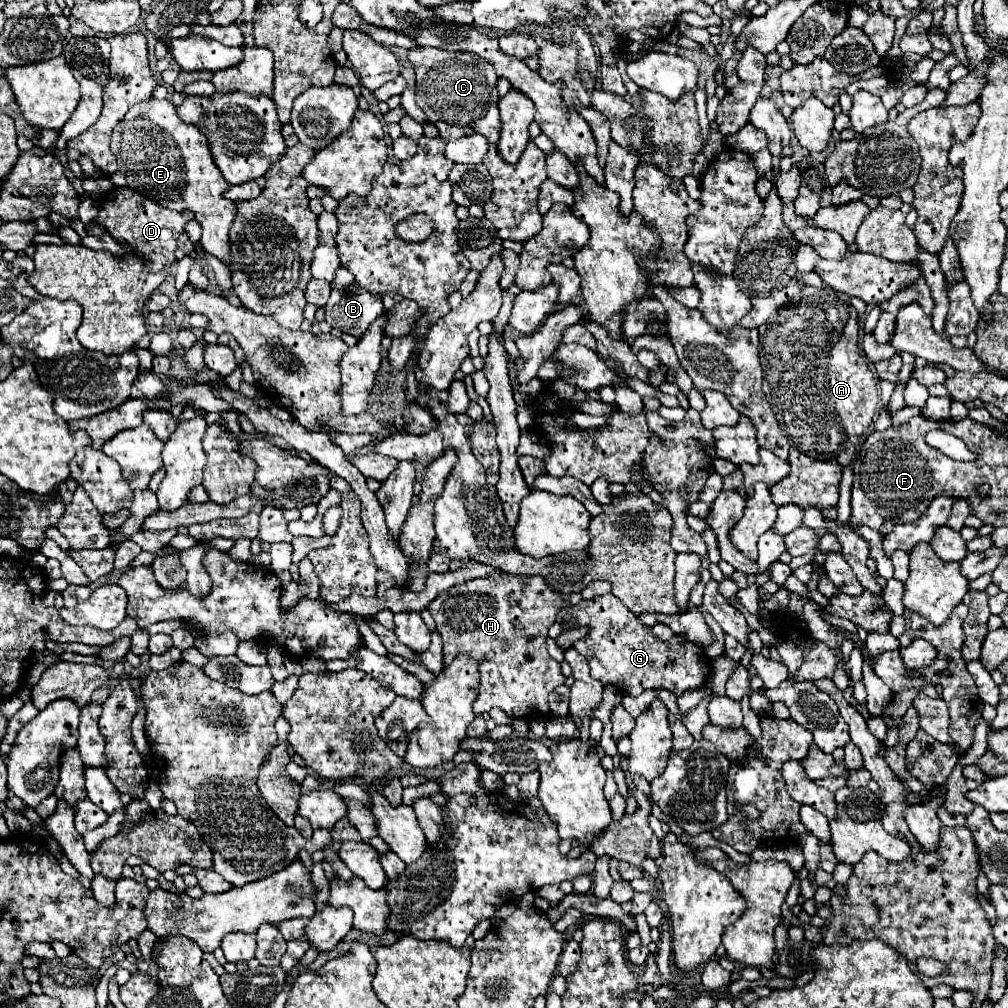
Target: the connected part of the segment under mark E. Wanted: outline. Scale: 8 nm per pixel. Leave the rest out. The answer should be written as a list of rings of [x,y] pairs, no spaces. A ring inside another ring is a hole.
[[[152,97],[134,105],[116,125],[110,147],[116,155],[118,169],[126,175],[128,187],[140,195],[152,197],[164,207],[190,209],[202,227],[202,249],[218,257],[232,271],[228,231],[236,217],[236,205],[224,197],[224,191],[230,185],[222,179],[222,173],[210,155],[206,137],[198,127],[182,123],[168,99],[158,101]]]

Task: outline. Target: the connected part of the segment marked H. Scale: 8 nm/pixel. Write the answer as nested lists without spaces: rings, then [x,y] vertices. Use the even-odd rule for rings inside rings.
[[[494,573],[488,577],[476,577],[460,585],[442,591],[428,607],[436,629],[444,641],[444,665],[452,663],[456,655],[468,655],[480,663],[480,695],[474,703],[474,713],[484,715],[498,707],[508,717],[516,719],[548,719],[548,695],[566,681],[560,671],[560,663],[546,655],[546,631],[556,621],[562,609],[562,597],[552,591],[542,577],[520,577],[508,573]]]

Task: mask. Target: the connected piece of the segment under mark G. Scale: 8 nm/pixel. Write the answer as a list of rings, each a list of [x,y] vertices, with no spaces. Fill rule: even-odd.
[[[612,593],[606,595],[598,595],[592,597],[588,601],[580,601],[578,605],[570,605],[564,611],[562,617],[564,623],[564,631],[568,629],[578,629],[578,627],[586,627],[588,633],[586,637],[582,637],[580,641],[576,641],[572,647],[586,657],[590,669],[592,669],[592,677],[598,679],[604,687],[618,687],[622,693],[636,697],[640,693],[644,693],[646,689],[668,689],[672,691],[676,697],[680,697],[682,693],[686,693],[688,689],[698,689],[708,681],[710,675],[710,663],[708,657],[704,655],[704,649],[700,645],[694,645],[692,641],[676,635],[670,641],[660,641],[652,635],[650,627],[642,625],[642,621],[634,615],[630,615],[630,611],[626,611],[626,607],[622,607],[622,603],[618,603],[618,599],[614,599]]]

